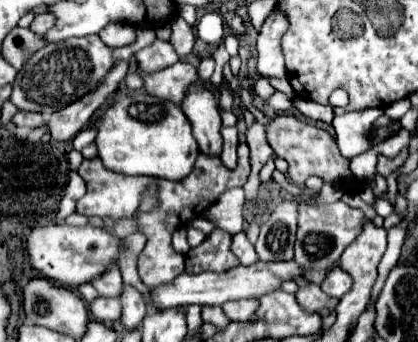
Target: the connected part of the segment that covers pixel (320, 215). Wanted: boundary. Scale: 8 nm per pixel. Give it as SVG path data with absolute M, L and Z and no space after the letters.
M333 202L327 206L307 206L299 204L299 218L297 218L297 242L295 242L295 262L307 270L307 280L321 284L323 278L329 272L329 266L335 264L343 250L355 240L355 234L359 234L365 214L361 210L355 210L347 206L345 202Z

